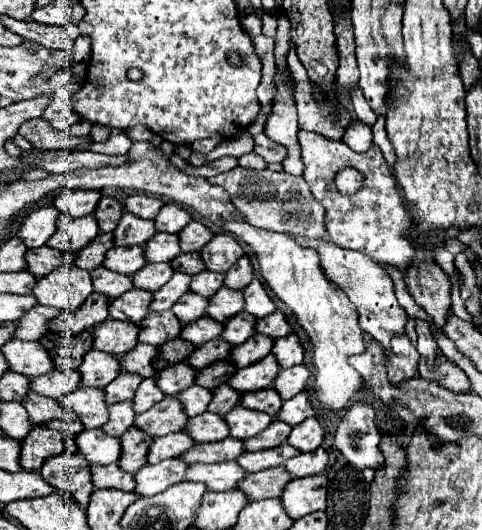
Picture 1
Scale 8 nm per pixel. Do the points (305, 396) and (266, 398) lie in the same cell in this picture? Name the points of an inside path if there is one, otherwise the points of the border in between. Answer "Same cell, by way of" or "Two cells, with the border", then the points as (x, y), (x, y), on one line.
Two cells, with the border (274, 418), (279, 414), (279, 411), (282, 411), (284, 400)

